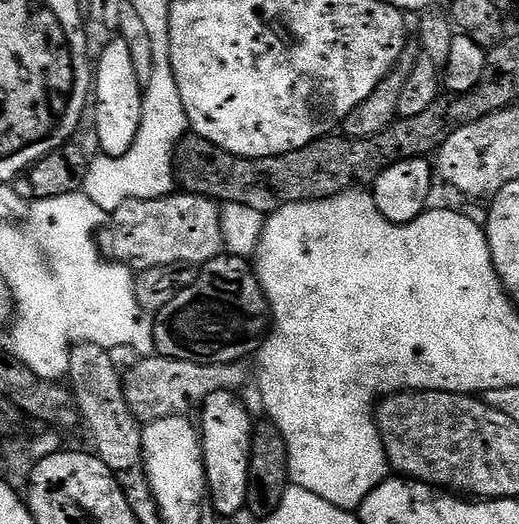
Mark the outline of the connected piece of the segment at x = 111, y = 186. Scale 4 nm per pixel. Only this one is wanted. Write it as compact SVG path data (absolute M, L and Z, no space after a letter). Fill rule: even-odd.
M151 35L148 36L147 42L153 46L153 72L150 73L149 83L147 79L147 86L143 91L139 133L127 153L97 153L89 160L83 194L86 199L95 201L95 205L99 205L99 209L106 213L115 212L124 203L136 199L158 199L174 194L175 152L178 143L190 130L187 109L183 105L175 69L171 65L169 36Z

